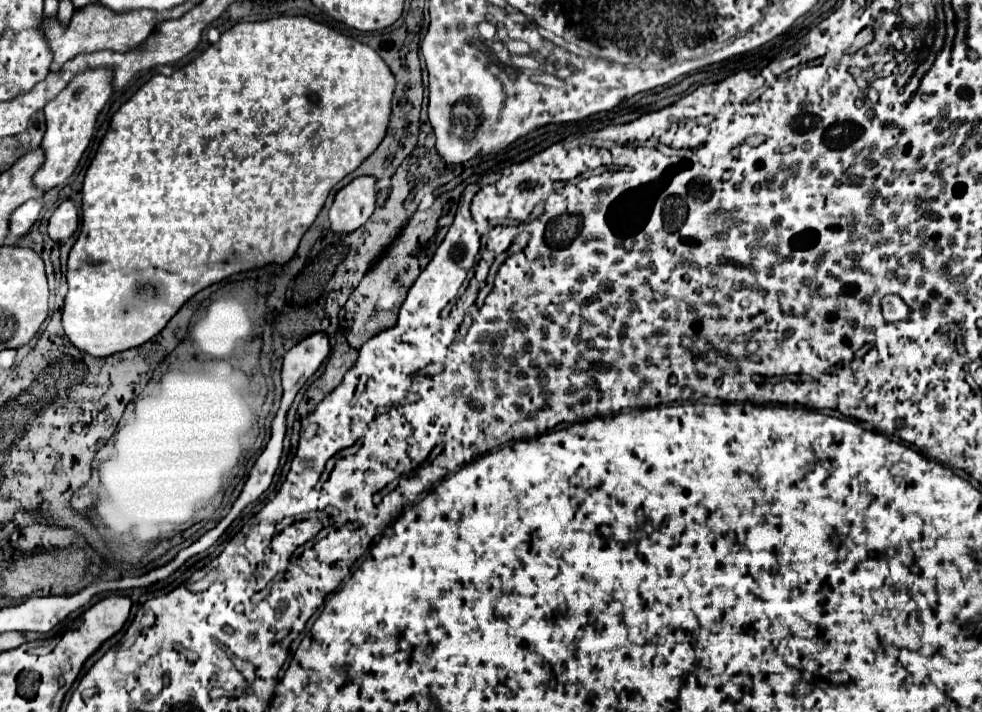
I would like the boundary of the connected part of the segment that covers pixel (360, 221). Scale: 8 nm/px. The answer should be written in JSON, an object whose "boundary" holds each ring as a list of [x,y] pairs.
{"boundary":[[[358,177],[336,193],[330,207],[330,231],[338,237],[360,229],[372,215],[376,203],[374,177]]]}

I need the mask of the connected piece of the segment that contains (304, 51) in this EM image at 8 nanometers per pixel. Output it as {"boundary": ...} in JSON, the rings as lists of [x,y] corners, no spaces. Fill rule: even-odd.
{"boundary":[[[282,15],[266,21],[238,23],[226,31],[216,45],[210,45],[184,69],[174,71],[170,77],[154,75],[112,117],[110,129],[86,171],[82,189],[82,227],[78,241],[70,251],[66,271],[68,295],[64,303],[62,327],[68,341],[92,357],[110,357],[150,341],[166,327],[178,309],[204,287],[254,267],[258,269],[270,263],[286,265],[294,257],[302,235],[316,221],[332,187],[340,183],[348,173],[354,173],[362,161],[366,161],[378,149],[388,129],[394,87],[396,81],[390,67],[372,47],[306,16]]]}

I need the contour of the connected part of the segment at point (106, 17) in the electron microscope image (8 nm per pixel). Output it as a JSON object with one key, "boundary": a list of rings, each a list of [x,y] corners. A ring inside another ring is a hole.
{"boundary":[[[88,5],[74,13],[68,27],[62,27],[58,19],[46,19],[44,17],[44,33],[50,43],[50,49],[54,53],[52,71],[58,71],[66,61],[80,53],[94,53],[94,51],[130,51],[130,49],[142,49],[146,39],[154,33],[154,29],[160,25],[158,13],[152,11],[132,11],[132,13],[112,13],[112,9],[104,5]]]}

